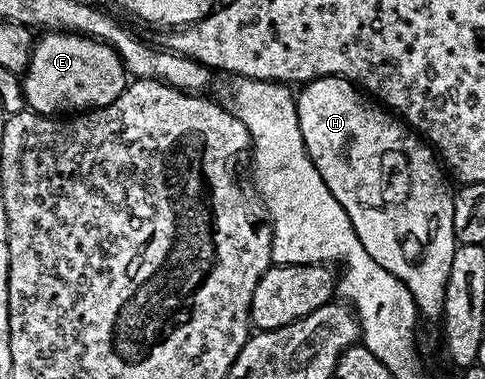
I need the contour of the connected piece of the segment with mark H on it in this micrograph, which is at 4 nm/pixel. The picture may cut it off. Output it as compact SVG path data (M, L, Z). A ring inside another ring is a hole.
M329 74L323 78L314 78L297 91L296 101L300 132L304 136L304 144L308 148L310 159L316 164L324 184L328 184L332 196L336 196L336 200L344 208L348 220L352 220L352 228L356 232L356 236L360 236L360 244L364 244L364 252L368 252L368 256L372 256L372 260L376 260L376 264L380 264L380 268L392 272L392 276L396 276L406 285L408 292L412 292L412 300L423 319L441 319L444 300L446 299L446 285L448 284L448 276L452 272L452 260L456 249L454 229L452 228L455 191L450 190L449 184L446 183L447 171L444 169L434 147L423 141L397 113L391 112L387 107L379 104L371 95L363 92L355 83L349 82L347 78L338 78L335 74Z

